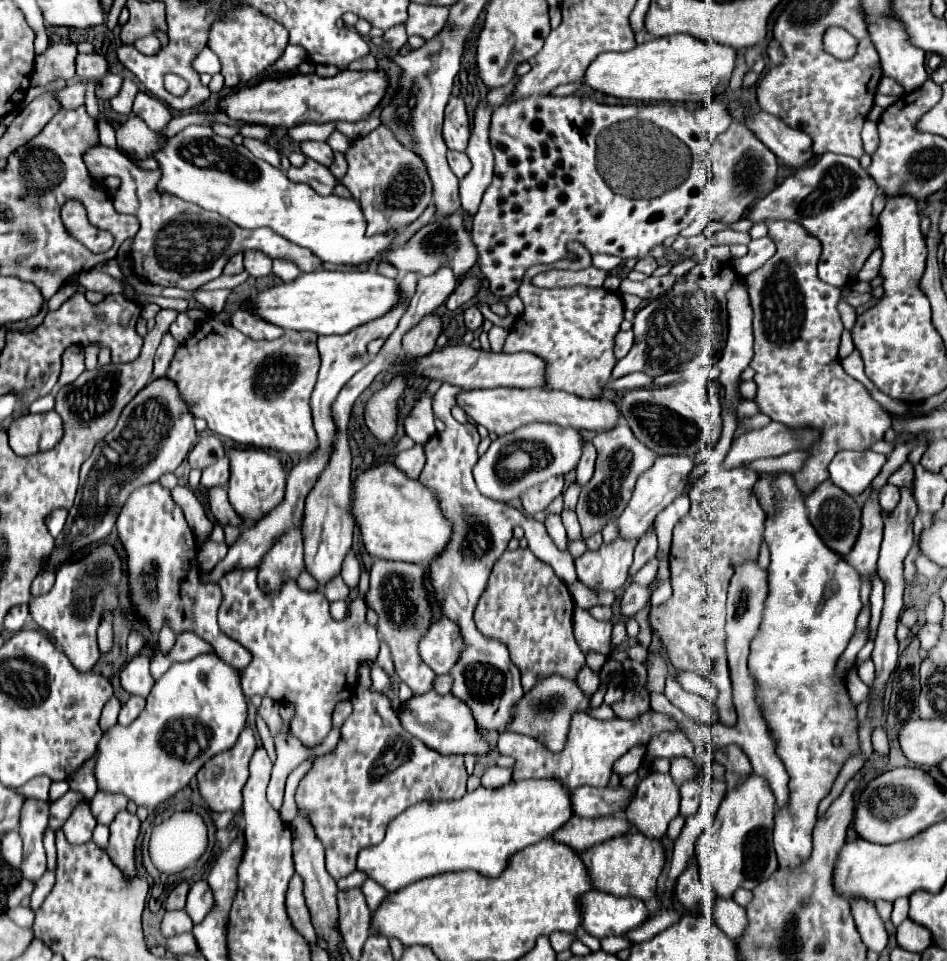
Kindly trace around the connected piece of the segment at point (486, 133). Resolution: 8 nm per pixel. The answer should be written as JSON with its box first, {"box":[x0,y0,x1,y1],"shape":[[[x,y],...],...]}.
{"box":[460,100,494,218],"shape":[[[480,100],[474,110],[472,136],[466,148],[466,154],[472,160],[472,170],[460,180],[460,200],[462,200],[462,212],[466,212],[466,218],[476,214],[482,194],[492,182],[492,172],[494,172],[494,156],[490,148],[492,112],[494,112],[494,106],[490,106],[486,100]]]}

